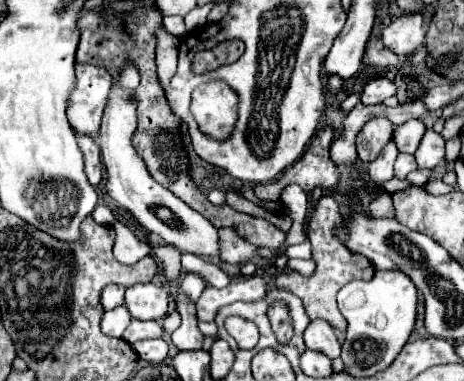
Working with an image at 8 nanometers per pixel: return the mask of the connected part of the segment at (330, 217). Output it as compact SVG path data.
M322 196L316 204L316 210L312 212L312 218L308 220L306 232L310 236L312 242L312 258L316 260L316 272L312 278L302 278L296 270L288 270L288 272L280 272L274 276L274 286L280 290L288 290L294 296L298 296L306 308L306 314L314 320L314 318L322 318L326 320L332 328L336 330L346 330L348 322L346 318L340 314L338 304L336 304L336 294L342 286L346 286L352 280L372 280L374 276L374 266L370 264L368 258L350 252L346 246L342 246L336 238L334 238L334 226L338 226L338 222L342 220L340 216L340 208L338 202L332 196Z

